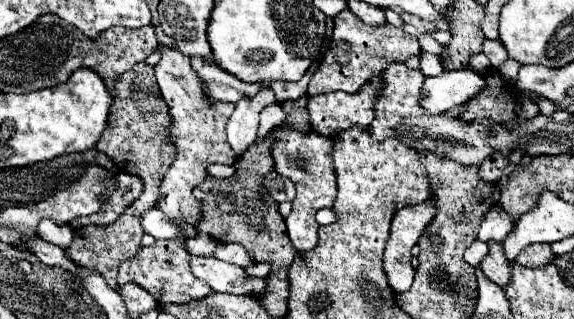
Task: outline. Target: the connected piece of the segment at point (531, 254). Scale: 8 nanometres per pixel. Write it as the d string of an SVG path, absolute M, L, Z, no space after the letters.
M530 244L528 248L524 248L520 252L516 262L522 266L528 266L528 268L544 268L544 266L552 264L554 258L556 258L556 254L552 252L550 244Z

